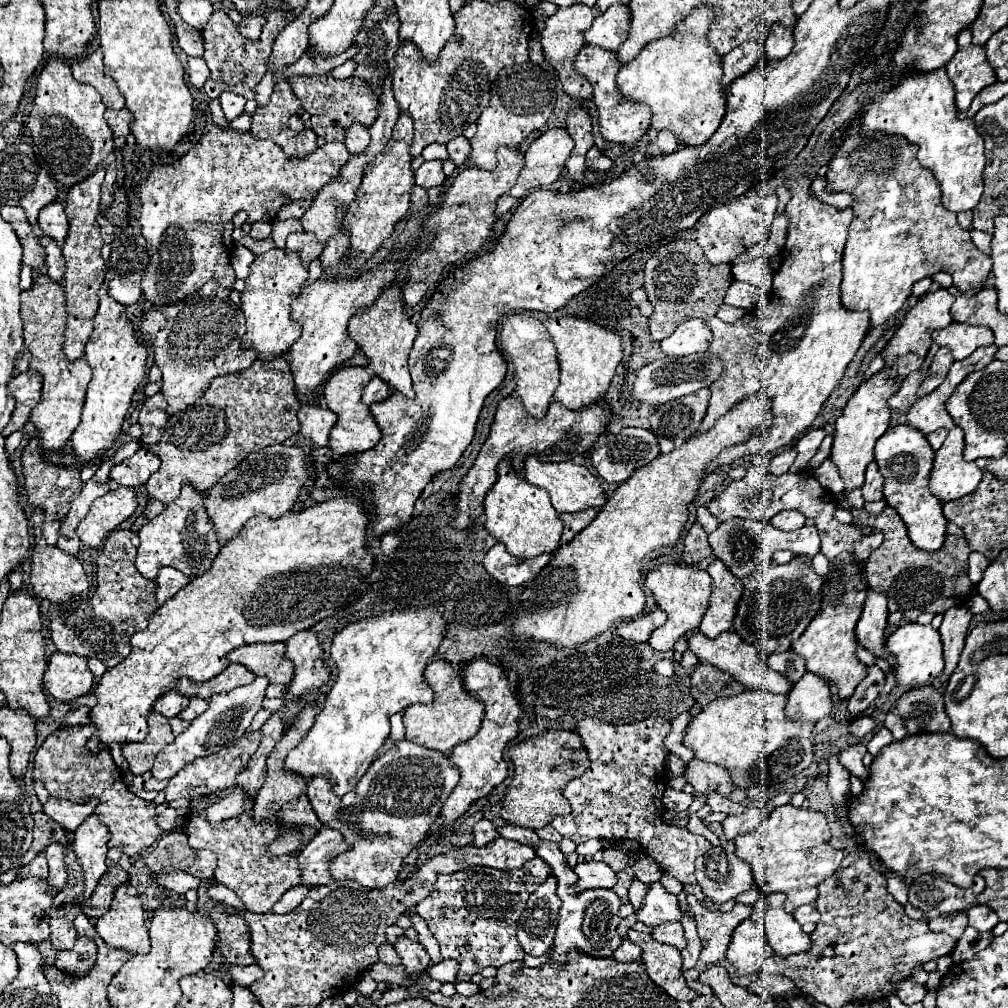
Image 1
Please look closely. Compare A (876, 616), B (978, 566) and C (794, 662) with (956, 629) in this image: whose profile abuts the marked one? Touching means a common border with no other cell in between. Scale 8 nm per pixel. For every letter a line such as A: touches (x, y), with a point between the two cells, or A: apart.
A: apart
B: apart
C: apart

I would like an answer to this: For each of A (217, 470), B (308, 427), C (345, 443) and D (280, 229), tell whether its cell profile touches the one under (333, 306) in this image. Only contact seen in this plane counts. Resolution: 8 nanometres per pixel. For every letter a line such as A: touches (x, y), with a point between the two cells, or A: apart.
A: touches (293, 378)
B: touches (313, 404)
C: touches (326, 382)
D: apart

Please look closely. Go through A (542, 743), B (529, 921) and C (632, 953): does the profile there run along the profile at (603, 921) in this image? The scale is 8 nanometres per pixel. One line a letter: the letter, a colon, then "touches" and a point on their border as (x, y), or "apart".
A: touches (523, 826)
B: touches (559, 908)
C: touches (618, 947)

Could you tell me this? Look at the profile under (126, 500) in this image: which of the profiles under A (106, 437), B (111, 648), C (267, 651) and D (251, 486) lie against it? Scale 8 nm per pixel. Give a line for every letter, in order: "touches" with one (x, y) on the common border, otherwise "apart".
A: apart
B: touches (106, 538)
C: apart
D: apart

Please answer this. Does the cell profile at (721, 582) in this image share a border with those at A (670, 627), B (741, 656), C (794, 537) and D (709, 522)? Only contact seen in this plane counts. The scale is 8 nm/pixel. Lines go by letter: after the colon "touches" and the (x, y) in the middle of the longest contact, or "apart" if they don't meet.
A: touches (709, 597)
B: touches (709, 636)
C: touches (729, 570)
D: apart

